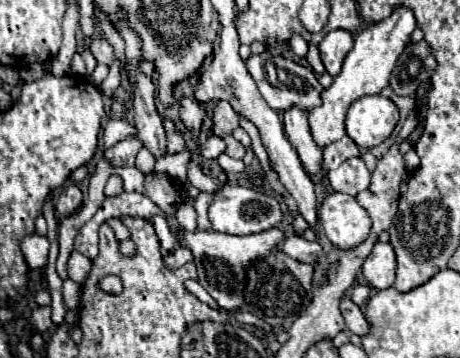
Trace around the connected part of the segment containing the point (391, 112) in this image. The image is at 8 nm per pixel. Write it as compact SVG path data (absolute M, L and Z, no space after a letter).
M367 95L347 109L347 135L365 149L385 141L399 121L395 103L383 95Z

